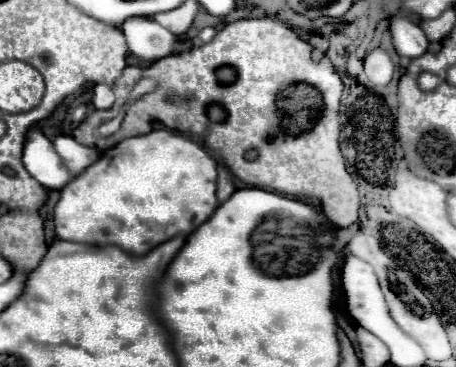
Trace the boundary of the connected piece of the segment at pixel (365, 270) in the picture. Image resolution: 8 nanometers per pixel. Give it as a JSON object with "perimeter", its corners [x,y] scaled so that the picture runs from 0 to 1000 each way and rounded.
{"perimeter":[[[761,695],[757,700],[757,722],[752,722],[752,787],[761,804],[761,842],[770,853],[770,864],[800,891],[805,902],[814,902],[818,913],[827,913],[840,935],[857,929],[857,913],[884,913],[884,902],[871,891],[871,880],[857,869],[836,782],[827,771],[827,749],[818,738],[818,728],[809,728],[809,717],[800,717],[796,706],[783,706],[779,695]]]}

